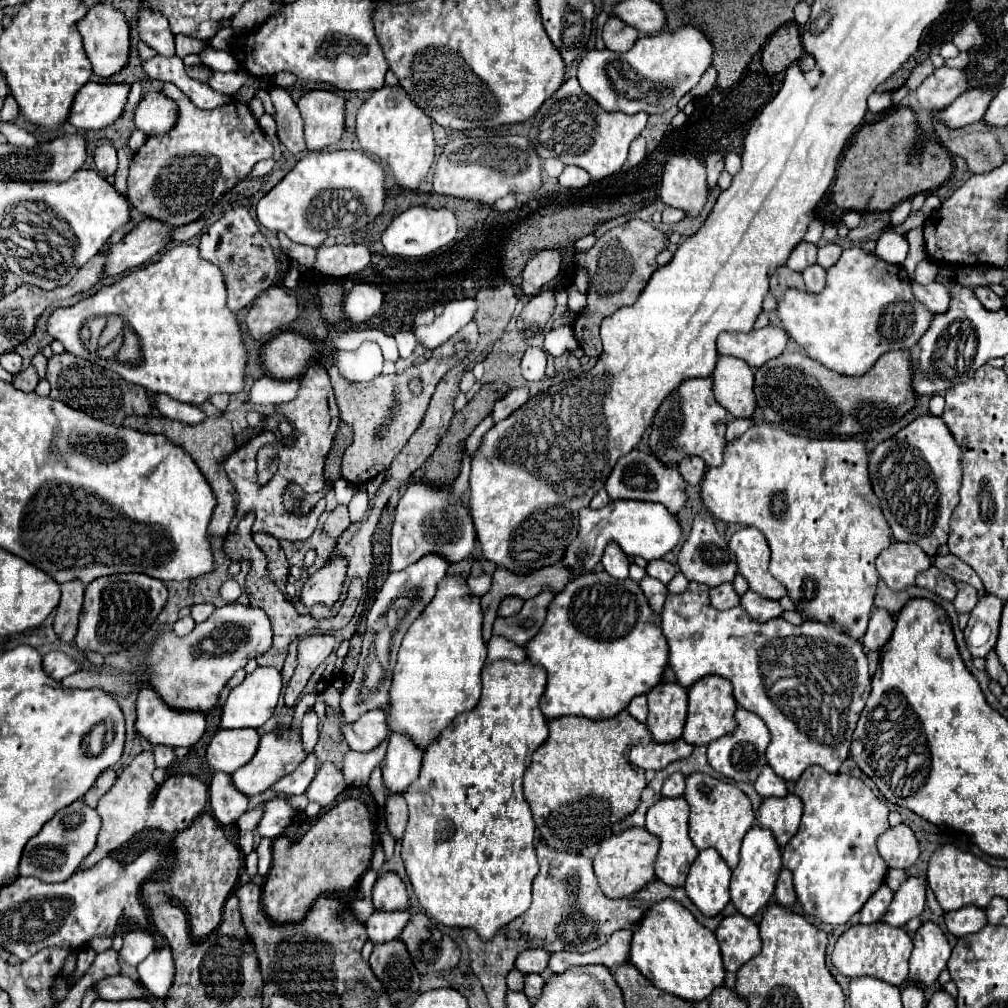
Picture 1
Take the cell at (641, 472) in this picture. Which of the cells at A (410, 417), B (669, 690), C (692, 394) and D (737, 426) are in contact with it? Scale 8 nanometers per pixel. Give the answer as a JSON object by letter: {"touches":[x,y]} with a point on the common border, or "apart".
{"A":"apart","B":"apart","C":{"touches":[661,461]},"D":"apart"}

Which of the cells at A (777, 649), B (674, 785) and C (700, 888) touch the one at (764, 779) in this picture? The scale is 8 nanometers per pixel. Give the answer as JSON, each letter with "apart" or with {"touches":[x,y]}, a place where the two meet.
{"A":{"touches":[776,773]},"B":"apart","C":"apart"}

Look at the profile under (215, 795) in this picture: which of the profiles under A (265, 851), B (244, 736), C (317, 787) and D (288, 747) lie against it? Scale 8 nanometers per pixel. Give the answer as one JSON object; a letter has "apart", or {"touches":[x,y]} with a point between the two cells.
{"A":"apart","B":{"touches":[222,772]},"C":"apart","D":{"touches":[236,787]}}

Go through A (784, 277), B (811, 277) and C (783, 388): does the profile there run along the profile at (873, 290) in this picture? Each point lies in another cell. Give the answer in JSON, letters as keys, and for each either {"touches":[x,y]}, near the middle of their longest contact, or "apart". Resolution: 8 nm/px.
{"A":{"touches":[789,289]},"B":{"touches":[822,290]},"C":{"touches":[846,374]}}

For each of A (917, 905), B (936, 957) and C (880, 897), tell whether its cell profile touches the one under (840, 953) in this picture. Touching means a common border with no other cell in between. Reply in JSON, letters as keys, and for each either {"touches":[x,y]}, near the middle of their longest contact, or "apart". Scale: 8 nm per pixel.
{"A":{"touches":[892,925]},"B":{"touches":[909,959]},"C":{"touches":[870,923]}}

